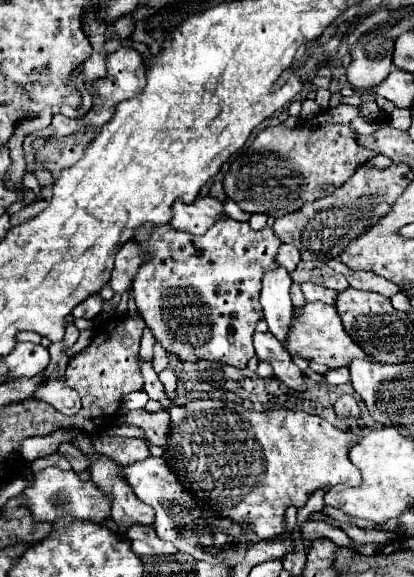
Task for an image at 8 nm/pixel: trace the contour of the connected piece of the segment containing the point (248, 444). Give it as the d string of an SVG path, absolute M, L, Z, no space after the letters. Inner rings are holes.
M191 400L189 406L171 406L171 408L167 408L167 412L171 416L171 424L169 424L171 426L171 432L169 432L169 442L171 444L165 448L165 460L169 462L171 470L179 478L179 482L197 500L197 504L209 506L209 510L217 512L223 518L229 518L233 524L249 526L259 538L269 540L269 538L275 538L275 536L283 534L285 528L283 528L281 522L283 522L283 516L285 516L285 508L287 506L295 506L295 508L305 506L305 502L309 500L309 496L317 488L331 486L331 484L359 484L361 482L361 472L357 472L357 468L347 458L349 444L353 442L353 434L349 430L339 430L339 428L331 426L321 416L313 416L313 414L307 414L307 412L293 412L293 410L287 410L283 406L275 406L275 408L269 408L269 410L247 410L243 404L223 402L223 400Z

